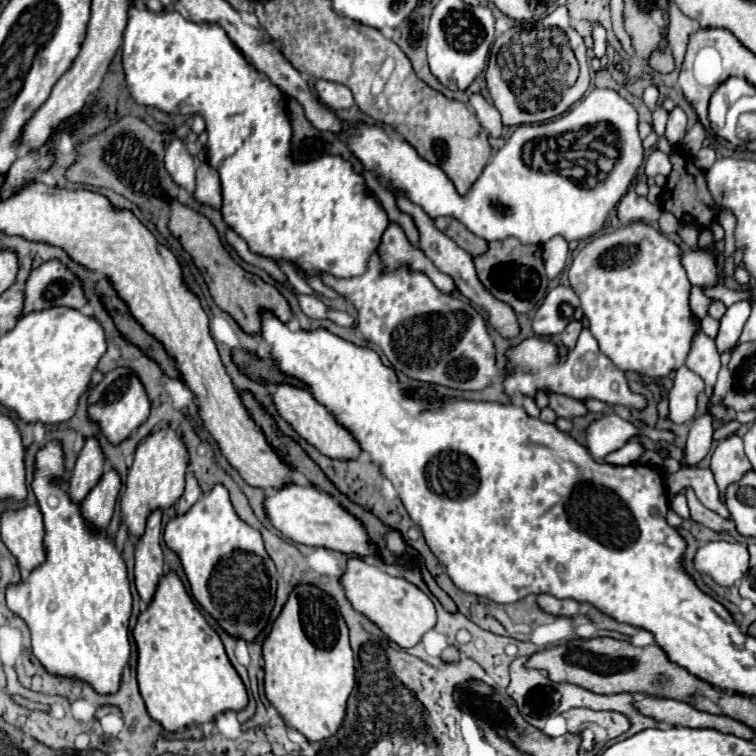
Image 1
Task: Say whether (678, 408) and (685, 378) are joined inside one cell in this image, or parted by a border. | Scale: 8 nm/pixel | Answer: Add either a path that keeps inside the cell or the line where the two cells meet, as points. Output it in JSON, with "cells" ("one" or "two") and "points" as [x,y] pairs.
{"cells":"one","points":[[676,393]]}

